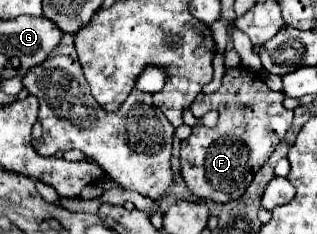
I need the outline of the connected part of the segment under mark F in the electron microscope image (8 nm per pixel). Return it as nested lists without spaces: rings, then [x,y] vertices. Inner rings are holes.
[[[245,67],[225,71],[221,87],[215,93],[201,93],[191,103],[191,113],[197,119],[201,119],[207,111],[217,111],[219,121],[215,127],[195,125],[189,141],[181,143],[181,175],[195,197],[203,201],[229,203],[245,193],[255,173],[283,141],[287,129],[291,127],[293,111],[283,107],[281,91],[271,91],[261,73]]]

